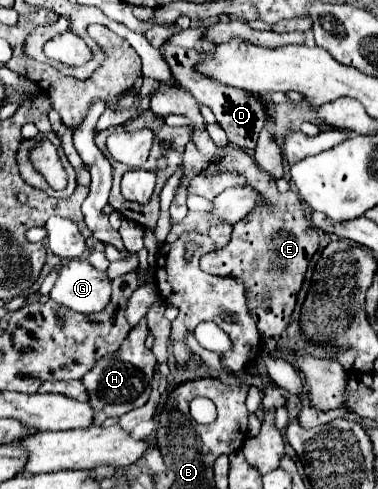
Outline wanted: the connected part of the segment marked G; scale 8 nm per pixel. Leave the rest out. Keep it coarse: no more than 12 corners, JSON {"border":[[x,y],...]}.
{"border":[[87,259],[61,267],[49,297],[79,313],[111,301],[111,279]]}

